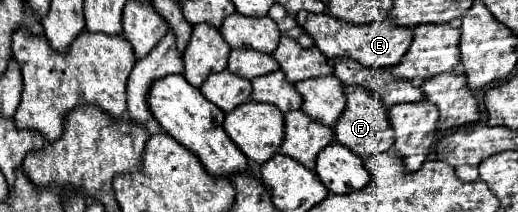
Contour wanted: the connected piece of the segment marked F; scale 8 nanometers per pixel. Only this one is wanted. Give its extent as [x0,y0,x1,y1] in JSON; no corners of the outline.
[334,85,394,159]

